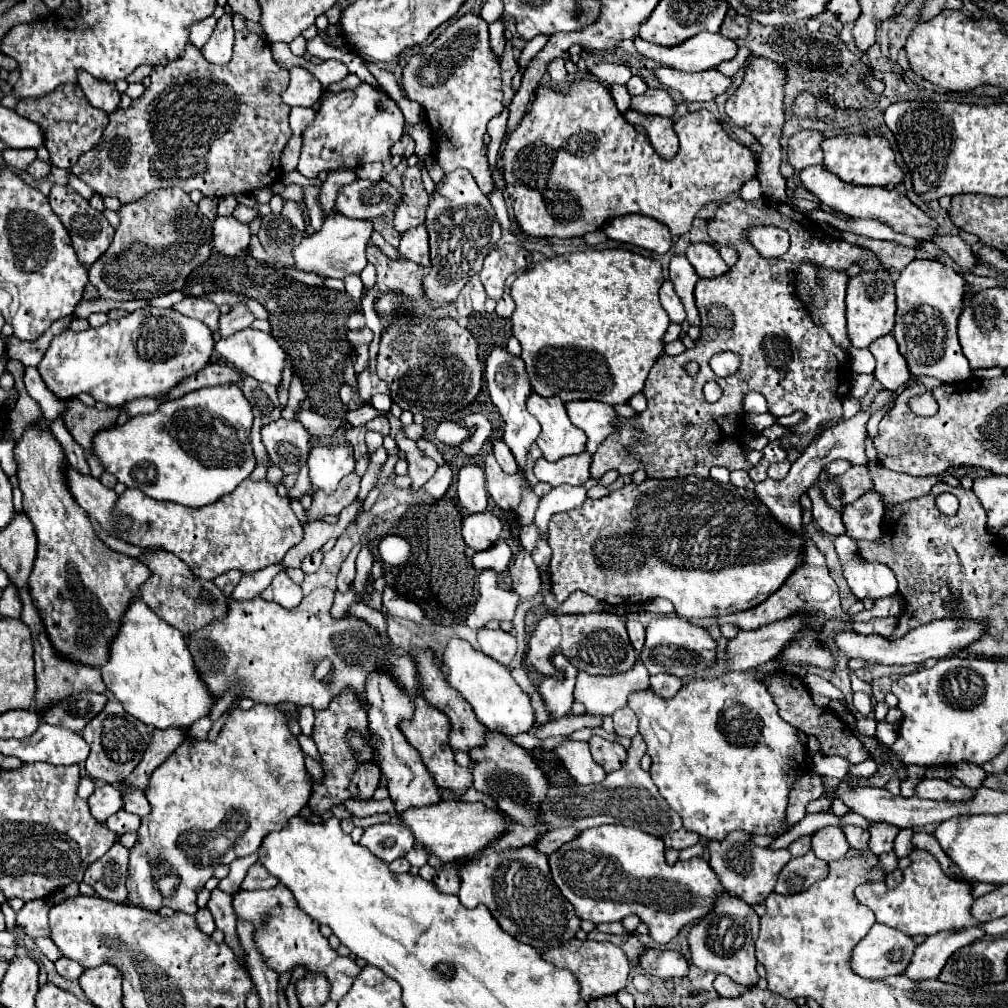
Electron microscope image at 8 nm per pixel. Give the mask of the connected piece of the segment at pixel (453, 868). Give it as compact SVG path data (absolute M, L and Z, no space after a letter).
M447 864L441 872L435 874L433 878L435 886L443 894L455 894L459 890L459 874L457 874L457 864Z

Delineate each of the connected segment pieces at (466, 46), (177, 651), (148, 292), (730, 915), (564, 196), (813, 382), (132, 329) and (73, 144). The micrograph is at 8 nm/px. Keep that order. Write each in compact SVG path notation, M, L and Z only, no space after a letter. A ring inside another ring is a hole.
M465 14L453 22L433 44L405 64L403 90L409 100L425 110L435 144L435 160L443 172L467 168L481 192L489 194L495 186L483 136L487 122L503 110L503 92L501 68L489 46L487 22L477 14Z
M139 596L131 600L131 606L127 606L121 618L119 632L111 642L113 644L109 646L109 660L101 666L101 674L107 690L123 704L127 714L159 730L165 730L169 726L191 726L193 722L211 714L215 700L207 690L207 684L195 670L191 652L185 644L185 636L163 622L157 614L153 614L153 610Z
M161 188L151 194L121 206L119 210L121 226L115 232L115 238L103 258L95 262L89 270L89 282L97 286L101 298L111 300L149 300L155 296L169 294L173 290L181 290L187 276L201 266L211 252L211 222L203 216L197 204L191 202L189 194L179 188Z
M723 894L717 898L715 908L691 928L689 932L691 958L701 970L713 970L717 974L725 974L741 986L755 986L759 980L755 972L755 966L757 966L755 938L757 936L759 936L759 916L755 914L755 910L747 902L735 896Z
M577 80L567 94L539 86L533 108L507 138L503 152L503 174L507 192L513 198L513 210L519 228L529 236L575 238L603 228L609 218L625 214L643 214L665 224L673 236L687 234L695 214L709 202L723 202L725 196L739 190L757 174L755 154L729 138L709 110L687 112L675 122L679 136L679 154L665 160L651 148L645 134L639 134L617 110L607 86L599 80Z
M761 196L753 202L747 202L743 198L725 202L707 220L707 232L711 242L717 242L717 246L735 248L739 254L739 262L719 278L697 282L695 300L701 314L701 340L693 350L685 350L679 356L661 356L655 362L643 390L643 394L647 396L647 410L633 420L621 418L623 424L619 426L619 430L611 434L593 454L593 462L591 462L593 478L601 478L609 470L617 470L619 474L633 474L635 470L645 470L649 478L685 478L691 474L707 478L713 466L725 466L727 470L751 470L751 464L747 464L743 456L747 448L743 446L743 437L741 437L745 432L745 427L741 425L741 402L749 390L757 390L767 398L769 412L773 416L789 416L797 410L805 412L806 418L803 422L789 426L791 434L779 440L785 452L789 452L791 448L803 452L811 444L811 438L815 438L822 432L822 422L841 418L841 402L851 388L851 360L845 350L839 350L839 346L833 344L827 330L823 330L821 326L815 326L811 322L811 316L807 316L803 304L795 296L795 286L791 286L793 272L801 262L825 264L831 268L849 268L853 262L863 262L863 270L881 268L881 264L867 250L861 250L859 246L853 246L845 240L833 238L831 234L823 232L819 226L813 226L805 218L795 218L795 216L805 216L805 214L799 214L789 204L779 204L767 196ZM753 226L777 226L787 230L791 234L791 248L787 250L787 254L779 258L763 258L747 242L747 230ZM717 352L735 352L741 358L739 370L727 378L717 378L709 366L711 356ZM689 362L699 364L699 372L695 376L689 376L683 372L683 364L689 364ZM709 380L715 380L723 388L723 396L715 404L709 404L703 398L703 384Z
M147 306L85 332L67 328L51 340L37 370L45 386L61 400L89 392L97 402L121 406L135 398L169 392L179 380L199 372L211 360L213 346L213 334L203 322L191 320L173 308Z
M65 84L61 90L55 90L55 94L47 94L43 98L23 98L17 104L15 112L41 126L41 130L45 132L45 148L49 150L51 162L55 166L73 166L81 158L81 154L99 144L99 138L109 122L109 116L103 110L93 108L85 100L79 84Z

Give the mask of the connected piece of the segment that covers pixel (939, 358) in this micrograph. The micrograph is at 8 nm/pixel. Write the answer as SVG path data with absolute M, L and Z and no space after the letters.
M913 260L895 280L897 318L893 336L913 376L933 376L947 384L971 376L971 366L957 340L957 320L963 310L967 282L951 266L937 260Z

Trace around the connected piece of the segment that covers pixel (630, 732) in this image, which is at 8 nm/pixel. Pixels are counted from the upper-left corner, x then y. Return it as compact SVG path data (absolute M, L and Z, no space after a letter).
M619 708L613 714L613 724L615 724L615 732L621 736L631 738L637 734L637 718L631 708Z

